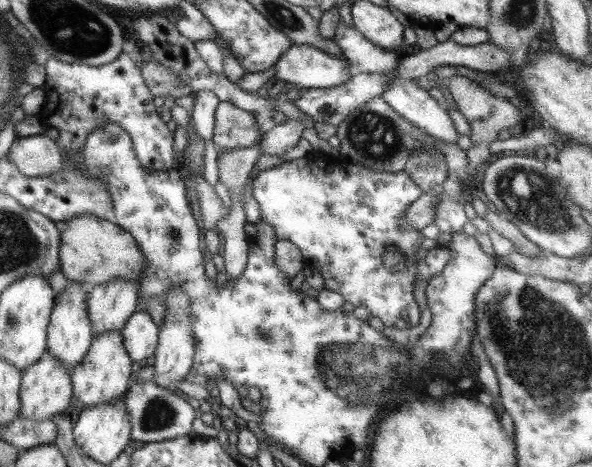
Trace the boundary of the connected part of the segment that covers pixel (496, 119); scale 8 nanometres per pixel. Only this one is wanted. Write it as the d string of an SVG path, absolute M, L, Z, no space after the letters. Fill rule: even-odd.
M461 75L452 76L446 79L445 88L449 90L456 108L462 113L470 127L469 138L472 145L465 151L465 154L468 170L471 171L478 164L484 163L484 160L489 156L488 146L490 142L497 139L498 132L508 130L508 128L512 128L516 124L522 124L522 118L518 108L508 104L504 97L495 97L491 93L484 92L484 89L467 77Z

